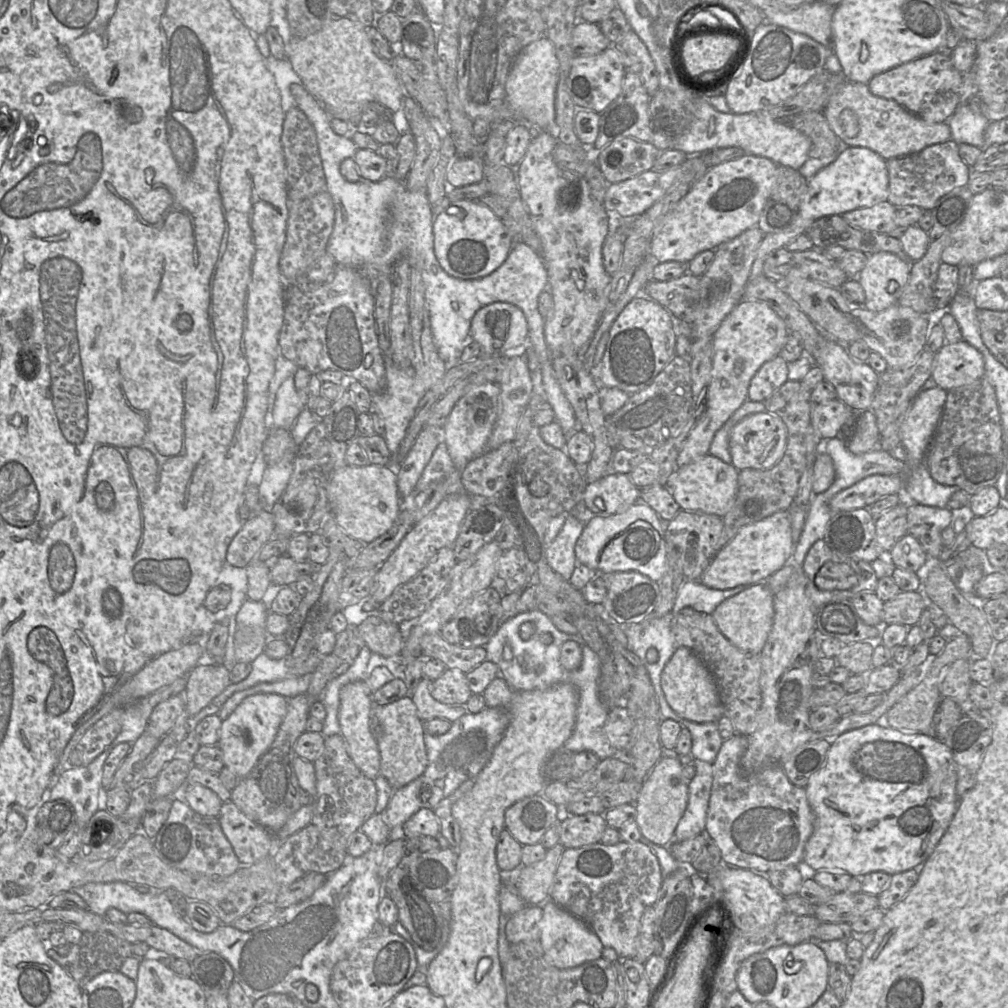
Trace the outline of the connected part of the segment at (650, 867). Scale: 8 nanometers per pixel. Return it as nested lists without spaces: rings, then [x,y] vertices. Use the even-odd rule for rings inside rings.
[[[624,841],[615,845],[594,843],[565,849],[550,888],[550,897],[557,905],[587,924],[604,947],[613,948],[619,958],[634,959],[641,917],[645,909],[656,901],[663,879],[659,861],[647,845]]]

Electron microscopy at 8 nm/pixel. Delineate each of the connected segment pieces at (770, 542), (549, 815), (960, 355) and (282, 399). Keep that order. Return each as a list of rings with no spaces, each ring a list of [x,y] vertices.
[[[788,511],[776,512],[760,521],[741,527],[732,540],[713,557],[699,581],[706,587],[717,590],[731,589],[744,584],[757,584],[781,569],[793,556],[793,552],[790,515]]]
[[[533,795],[517,801],[505,811],[505,828],[523,846],[540,843],[547,829],[557,821],[558,807],[543,795]]]
[[[965,340],[944,343],[935,352],[931,373],[934,385],[949,391],[971,384],[983,376],[983,355]]]
[[[291,375],[277,390],[271,424],[273,427],[290,429],[305,406],[306,403],[302,402],[296,391],[294,376]]]

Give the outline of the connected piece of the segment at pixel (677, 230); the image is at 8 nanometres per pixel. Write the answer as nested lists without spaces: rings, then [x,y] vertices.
[[[745,153],[740,158],[709,168],[689,192],[664,216],[663,227],[651,241],[649,253],[659,262],[678,261],[687,264],[698,253],[704,250],[715,250],[720,244],[756,226],[775,184],[777,167],[778,165],[769,158]]]

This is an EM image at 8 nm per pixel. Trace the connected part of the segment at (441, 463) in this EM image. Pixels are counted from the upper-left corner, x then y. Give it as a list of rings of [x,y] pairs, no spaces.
[[[443,440],[439,443],[431,459],[425,466],[416,484],[415,492],[425,490],[433,482],[446,484],[446,496],[466,493],[461,481],[461,472],[453,464]]]

